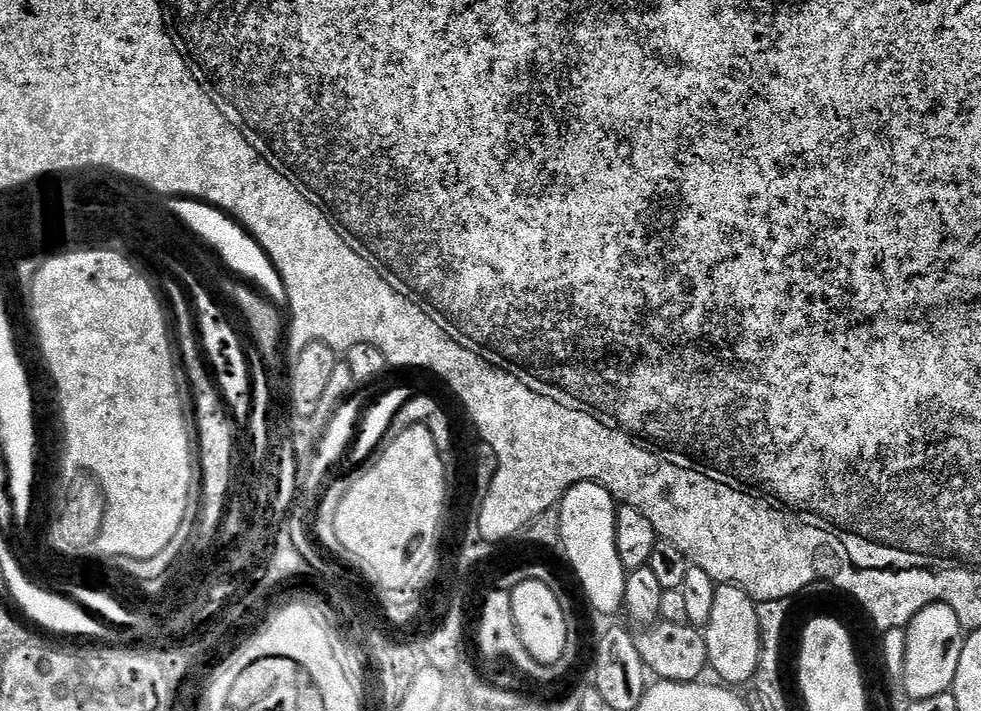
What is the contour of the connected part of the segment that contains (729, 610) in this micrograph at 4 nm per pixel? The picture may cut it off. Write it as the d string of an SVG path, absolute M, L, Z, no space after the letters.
M721 584L714 594L714 611L710 613L710 622L703 629L703 633L711 671L716 671L725 685L740 686L736 684L757 679L762 645L756 605L757 601L736 584Z

